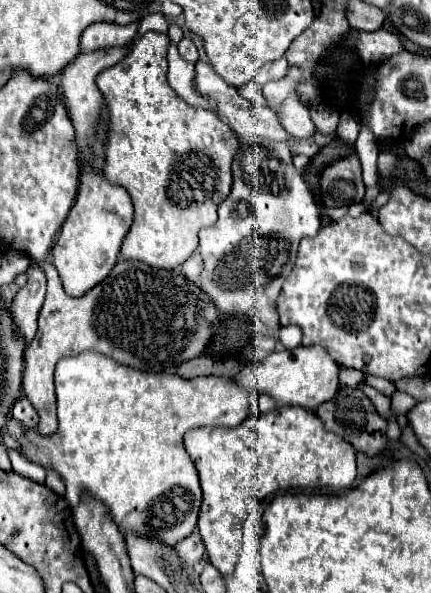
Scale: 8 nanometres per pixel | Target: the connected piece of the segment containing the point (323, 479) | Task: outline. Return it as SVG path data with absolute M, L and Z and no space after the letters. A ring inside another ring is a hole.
M275 407L269 413L247 417L241 425L231 429L191 429L185 435L185 449L197 467L203 489L203 505L197 523L199 531L175 545L177 557L191 569L197 567L207 547L211 563L223 575L229 575L241 551L243 523L253 509L261 511L259 501L267 495L297 487L329 487L339 491L349 489L355 481L355 447L327 431L319 417L307 409Z

